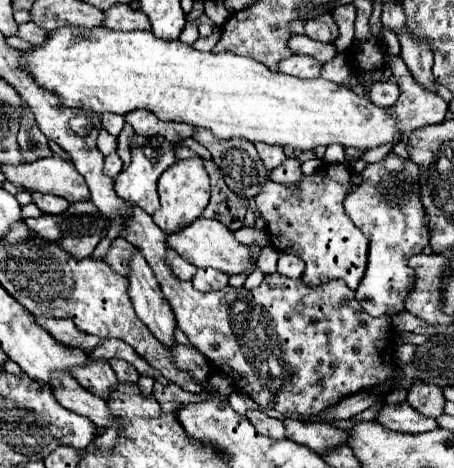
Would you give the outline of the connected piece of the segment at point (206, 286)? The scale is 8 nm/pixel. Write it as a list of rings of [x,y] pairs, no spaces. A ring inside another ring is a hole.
[[[201,267],[197,269],[191,283],[197,291],[215,291],[215,289],[223,289],[229,283],[229,275],[211,267]]]

